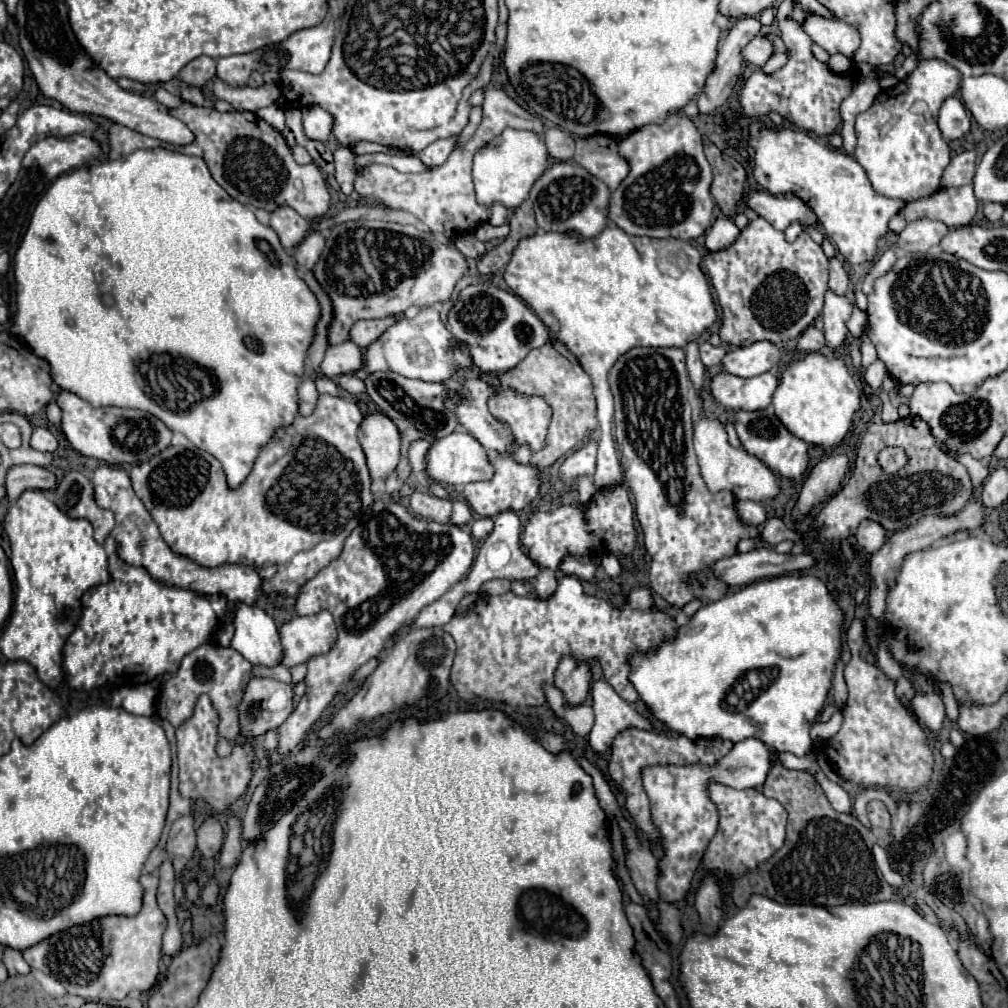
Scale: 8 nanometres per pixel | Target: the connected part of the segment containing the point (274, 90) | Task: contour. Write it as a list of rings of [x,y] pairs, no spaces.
[[[214,79],[214,97],[228,101],[236,111],[256,111],[260,107],[274,105],[280,97],[278,85],[264,85],[258,89],[230,89],[224,81]]]

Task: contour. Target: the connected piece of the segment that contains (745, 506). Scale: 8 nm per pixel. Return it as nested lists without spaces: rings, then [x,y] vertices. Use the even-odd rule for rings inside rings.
[[[738,501],[736,511],[738,511],[738,517],[740,517],[740,521],[744,525],[758,527],[758,525],[762,525],[766,521],[766,511],[764,511],[762,503],[756,503],[756,501]]]

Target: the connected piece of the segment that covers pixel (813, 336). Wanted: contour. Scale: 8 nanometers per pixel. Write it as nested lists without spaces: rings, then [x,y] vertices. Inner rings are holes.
[[[810,325],[800,337],[798,337],[798,343],[796,343],[796,351],[798,353],[812,353],[812,351],[820,351],[824,347],[824,337],[822,337],[822,331],[816,329],[814,325]]]

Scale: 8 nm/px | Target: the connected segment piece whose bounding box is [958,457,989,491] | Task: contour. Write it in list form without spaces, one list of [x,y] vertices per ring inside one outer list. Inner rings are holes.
[[[958,457],[958,461],[968,469],[970,479],[972,479],[972,491],[976,491],[989,475],[987,466],[974,457]]]

